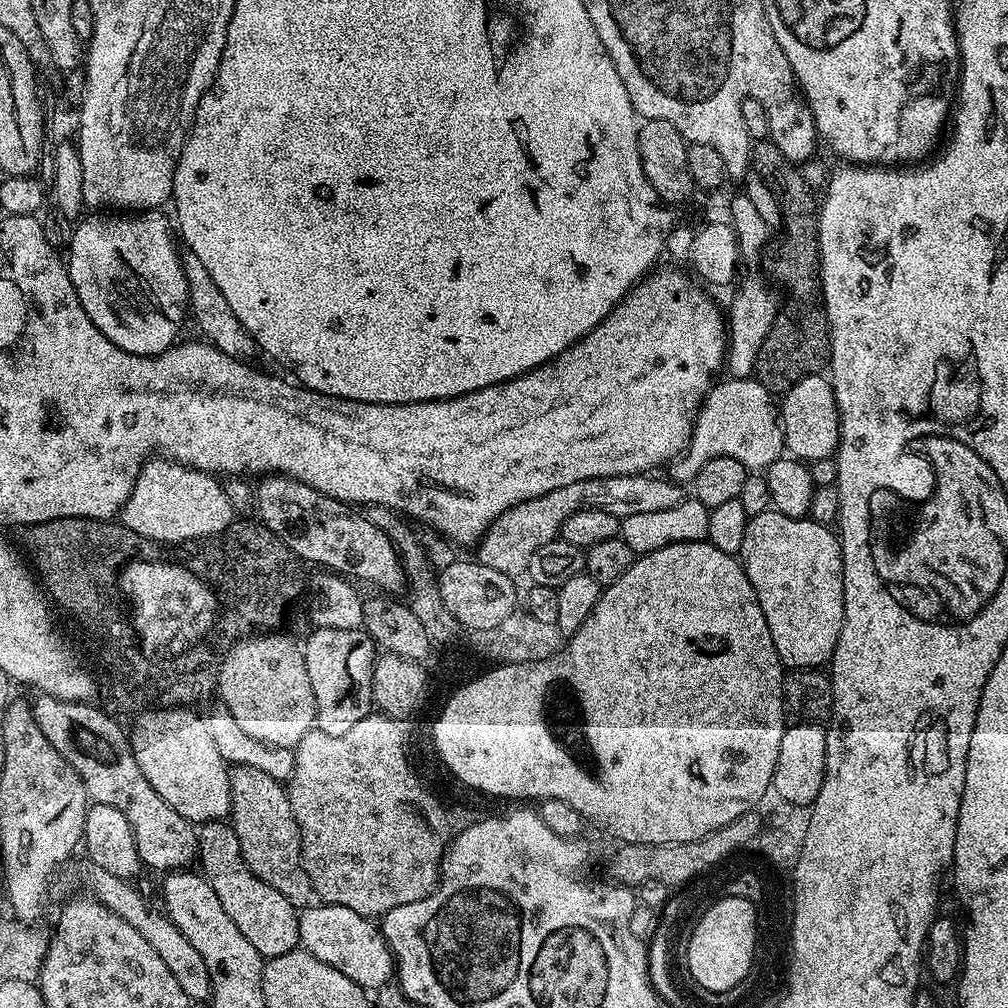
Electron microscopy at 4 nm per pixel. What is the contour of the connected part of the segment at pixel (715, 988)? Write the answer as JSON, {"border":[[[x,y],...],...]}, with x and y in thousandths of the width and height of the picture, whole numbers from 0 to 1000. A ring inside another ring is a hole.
{"border":[[[723,895],[722,898],[710,897],[707,906],[702,905],[697,919],[692,922],[692,931],[687,934],[687,965],[692,969],[691,976],[707,984],[720,984],[740,972],[749,954],[750,932],[744,928],[744,903],[737,895]]]}

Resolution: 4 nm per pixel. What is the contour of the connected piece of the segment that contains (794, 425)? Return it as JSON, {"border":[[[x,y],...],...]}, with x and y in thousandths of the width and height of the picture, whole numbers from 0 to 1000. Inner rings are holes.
{"border":[[[813,371],[798,373],[777,390],[772,405],[774,424],[778,426],[778,443],[795,458],[822,455],[833,440],[833,412],[827,387]]]}

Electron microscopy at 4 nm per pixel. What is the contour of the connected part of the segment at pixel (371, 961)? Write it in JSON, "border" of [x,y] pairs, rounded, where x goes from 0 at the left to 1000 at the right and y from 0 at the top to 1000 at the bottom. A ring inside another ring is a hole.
{"border":[[[314,896],[297,906],[298,937],[301,943],[312,946],[323,958],[331,958],[338,966],[343,966],[347,974],[362,982],[378,980],[391,968],[391,953],[385,936],[381,934],[381,926],[373,921],[368,912],[359,907],[351,907],[343,899]]]}

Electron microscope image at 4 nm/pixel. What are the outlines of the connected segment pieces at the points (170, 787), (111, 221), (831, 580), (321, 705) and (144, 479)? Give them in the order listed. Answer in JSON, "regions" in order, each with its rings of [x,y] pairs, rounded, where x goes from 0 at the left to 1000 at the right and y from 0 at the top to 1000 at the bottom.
{"regions":[[[[153,702],[150,705],[138,707],[129,720],[129,733],[133,752],[140,761],[149,780],[157,784],[157,788],[181,812],[189,813],[191,818],[206,817],[210,813],[222,813],[229,807],[230,792],[228,790],[228,760],[216,748],[212,741],[212,731],[208,728],[208,720],[200,709],[193,710],[193,705],[186,702]]],[[[159,208],[134,212],[91,212],[88,218],[80,217],[74,223],[71,241],[65,246],[69,280],[81,300],[81,308],[85,308],[89,319],[93,319],[96,327],[105,331],[113,343],[134,353],[160,353],[165,346],[172,344],[183,321],[183,313],[185,317],[188,310],[187,276],[180,251],[175,251],[171,243],[172,223],[163,212]]],[[[763,506],[743,515],[732,555],[738,561],[740,573],[744,573],[744,581],[748,581],[756,609],[760,609],[760,621],[764,621],[768,645],[772,645],[772,653],[779,664],[813,664],[820,660],[831,641],[837,616],[837,551],[832,531],[822,521],[813,520],[805,514]]],[[[313,623],[306,631],[306,636],[301,636],[300,646],[304,653],[304,669],[308,669],[308,681],[312,681],[313,693],[313,721],[319,728],[338,730],[343,728],[359,712],[366,710],[370,705],[369,696],[369,663],[375,654],[375,644],[369,637],[369,632],[360,625],[348,623],[347,625],[331,625],[330,623]]],[[[147,454],[139,461],[139,468],[121,505],[121,519],[133,530],[153,536],[163,542],[174,542],[188,532],[211,528],[226,519],[226,504],[218,487],[223,484],[213,471],[197,468],[171,454]]]]}

